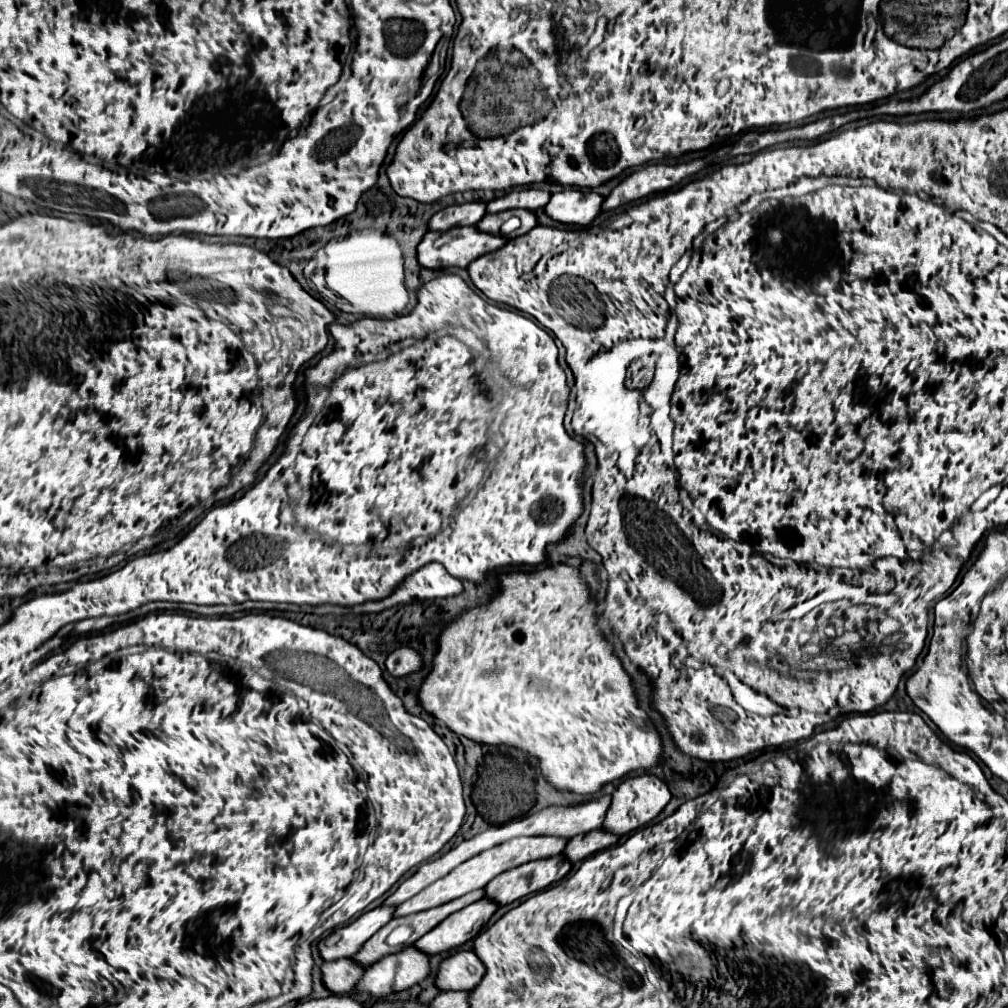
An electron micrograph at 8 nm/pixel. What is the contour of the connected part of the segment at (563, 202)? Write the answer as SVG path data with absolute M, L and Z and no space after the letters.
M564 189L562 193L554 193L550 197L550 203L544 207L544 211L550 219L558 223L588 227L600 213L602 201L604 197L594 191L582 193L574 189Z

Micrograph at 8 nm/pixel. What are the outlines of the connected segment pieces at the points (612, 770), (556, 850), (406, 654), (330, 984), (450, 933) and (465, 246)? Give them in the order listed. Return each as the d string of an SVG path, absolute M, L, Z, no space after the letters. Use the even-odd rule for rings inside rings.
M550 565L546 569L534 571L534 573L502 573L498 575L498 591L494 597L490 597L488 605L480 605L474 609L466 609L466 613L460 613L442 633L438 635L438 647L432 661L432 671L426 675L422 687L418 689L418 705L432 715L436 721L444 723L454 735L466 737L478 745L512 745L532 757L540 763L544 779L556 789L556 791L570 791L578 795L594 795L598 793L606 783L622 779L624 775L638 771L638 769L652 769L662 759L662 737L648 719L648 713L640 709L632 679L624 671L622 661L614 653L614 645L606 641L604 633L598 629L598 615L596 615L596 597L590 591L588 583L584 581L582 573L568 565Z
M516 837L512 841L506 841L506 843L502 843L494 849L488 849L488 851L480 853L478 857L472 857L470 861L464 861L462 865L452 869L446 877L442 877L442 881L434 881L434 885L428 885L426 889L422 889L422 893L414 895L410 901L400 903L394 909L394 917L406 917L406 915L412 915L412 913L420 913L420 911L426 911L430 907L438 907L442 903L458 899L458 897L462 897L462 895L466 895L474 889L482 889L488 881L492 881L496 875L500 875L508 869L514 869L522 863L538 861L542 857L560 855L566 843L568 843L568 839L562 839L562 837Z
M410 647L396 649L386 659L386 669L394 677L404 677L404 675L408 675L412 671L418 671L420 665L422 665L420 653L414 651L414 649L410 649Z
M338 959L322 965L322 983L334 995L346 995L354 989L364 969L356 965L352 959Z
M488 899L474 901L468 907L446 917L430 933L420 937L414 943L414 947L426 955L436 955L436 953L444 953L454 947L460 947L482 931L482 927L488 923L488 919L496 909L498 905L494 901L488 901Z
M454 227L446 233L440 231L428 231L420 245L418 245L418 263L426 269L446 269L446 267L462 267L466 269L474 259L500 249L506 243L506 237L502 235L488 235L478 231L476 227Z

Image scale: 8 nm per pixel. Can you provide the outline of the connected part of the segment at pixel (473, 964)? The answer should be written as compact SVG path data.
M458 951L440 963L434 983L440 991L472 991L484 973L486 969L476 953Z

